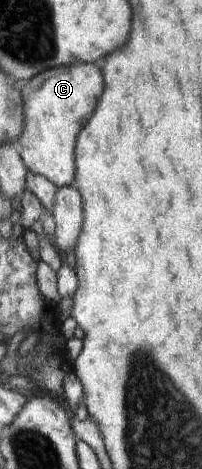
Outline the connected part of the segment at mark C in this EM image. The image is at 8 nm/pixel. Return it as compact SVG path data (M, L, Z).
M65 65L48 68L31 77L21 89L26 125L16 145L24 165L56 187L72 186L76 177L76 137L90 119L102 95L102 73L96 65Z

